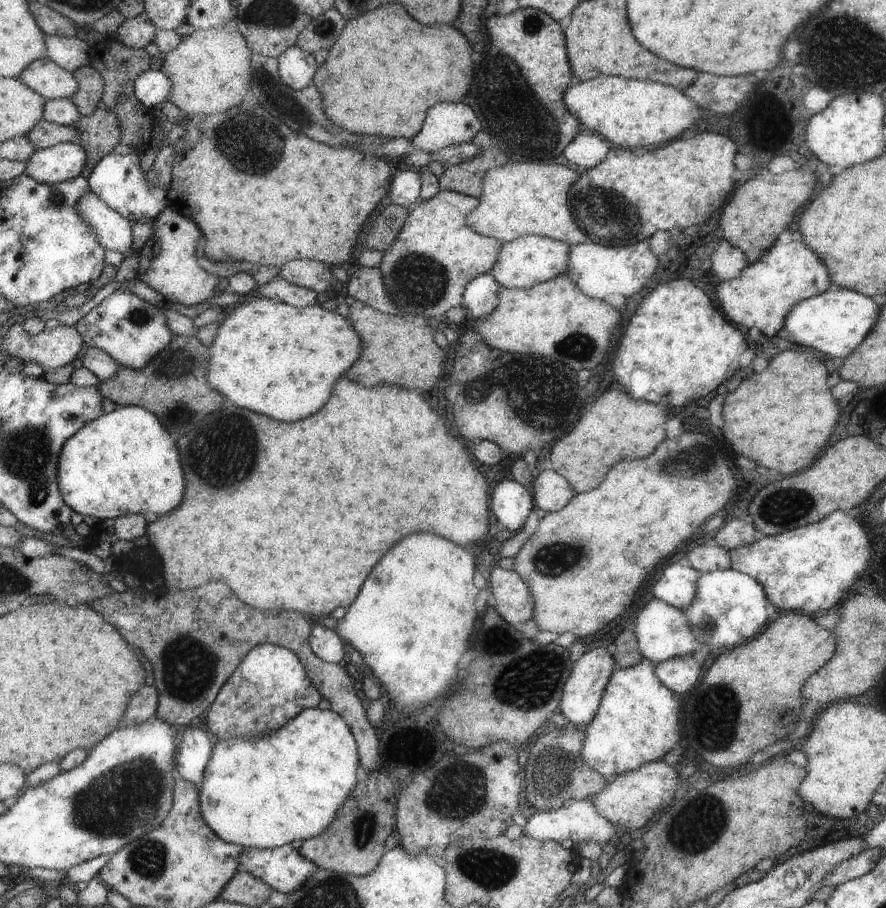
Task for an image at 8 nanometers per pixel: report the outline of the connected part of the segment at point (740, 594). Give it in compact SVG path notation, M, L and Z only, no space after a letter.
M718 569L703 573L697 583L697 594L690 607L682 611L689 620L693 633L708 649L739 645L752 639L752 636L768 622L768 596L763 584L753 576L734 569Z

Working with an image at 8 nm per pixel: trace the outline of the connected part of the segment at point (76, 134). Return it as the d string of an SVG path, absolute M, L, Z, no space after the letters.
M46 118L34 127L28 137L37 149L47 149L60 143L81 142L80 131L76 125L56 124Z

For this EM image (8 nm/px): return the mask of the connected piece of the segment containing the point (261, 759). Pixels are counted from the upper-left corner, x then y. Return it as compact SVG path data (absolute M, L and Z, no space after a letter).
M307 708L300 715L296 715L294 719L286 723L283 727L272 732L270 736L262 736L258 740L241 739L240 737L228 737L219 739L213 750L208 768L205 769L205 778L198 784L200 790L200 806L204 820L209 827L216 832L217 836L228 841L240 845L241 847L253 849L273 849L282 847L291 843L293 840L311 839L312 837L322 835L332 822L336 820L337 813L340 812L343 804L348 800L349 795L358 784L358 766L360 766L361 758L358 758L358 749L354 740L354 733L350 732L350 725L346 720L342 720L343 716L338 716L332 709L322 710L320 708Z

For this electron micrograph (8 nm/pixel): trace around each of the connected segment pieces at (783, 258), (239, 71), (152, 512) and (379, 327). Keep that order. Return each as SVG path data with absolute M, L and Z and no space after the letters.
M793 241L787 244L775 244L766 255L758 259L754 264L750 263L741 275L735 279L727 281L720 280L716 286L717 298L720 306L724 308L734 324L746 326L746 328L758 328L766 336L776 336L778 332L783 332L785 319L791 309L803 300L810 299L814 295L819 295L833 286L832 278L828 276L826 264L822 262L820 256L816 254L804 241Z
M238 28L217 31L216 29L196 29L191 35L184 36L180 44L165 56L161 68L173 80L170 100L188 115L208 115L226 111L230 106L242 103L250 90L250 69L252 69L252 50L246 37Z
M119 405L116 410L102 415L94 422L88 423L82 431L75 434L67 442L67 446L63 448L63 454L61 456L59 466L59 483L67 503L78 513L84 516L96 516L100 518L100 521L107 521L123 517L128 513L142 513L150 518L160 515L166 515L170 511L174 511L180 503L183 502L186 496L187 480L184 472L182 472L182 466L180 466L180 454L178 454L178 446L176 446L176 440L172 438L172 434L168 434L164 430L164 426L158 422L158 418L152 414L149 410L144 410L144 407L136 405Z
M354 301L351 305L351 323L356 324L364 342L360 360L348 372L350 380L358 380L364 386L374 384L398 384L408 390L430 392L436 386L436 380L442 374L444 352L434 342L434 330L428 326L416 326L416 321L408 320L402 315L380 312L370 305Z

